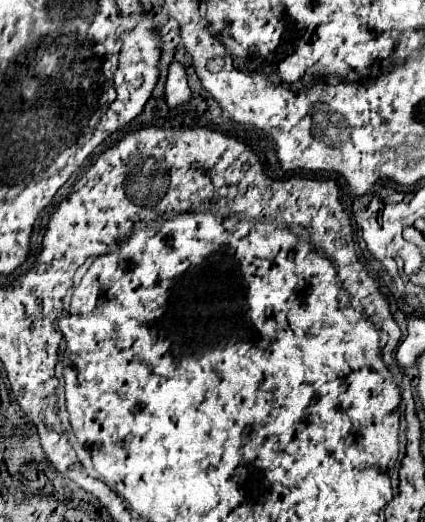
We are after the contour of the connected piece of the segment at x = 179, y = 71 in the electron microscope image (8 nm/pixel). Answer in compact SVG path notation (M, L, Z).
M171 61L169 63L169 73L167 73L167 81L165 81L165 103L169 109L175 109L187 101L191 101L193 93L187 81L187 73L185 67L179 61Z

